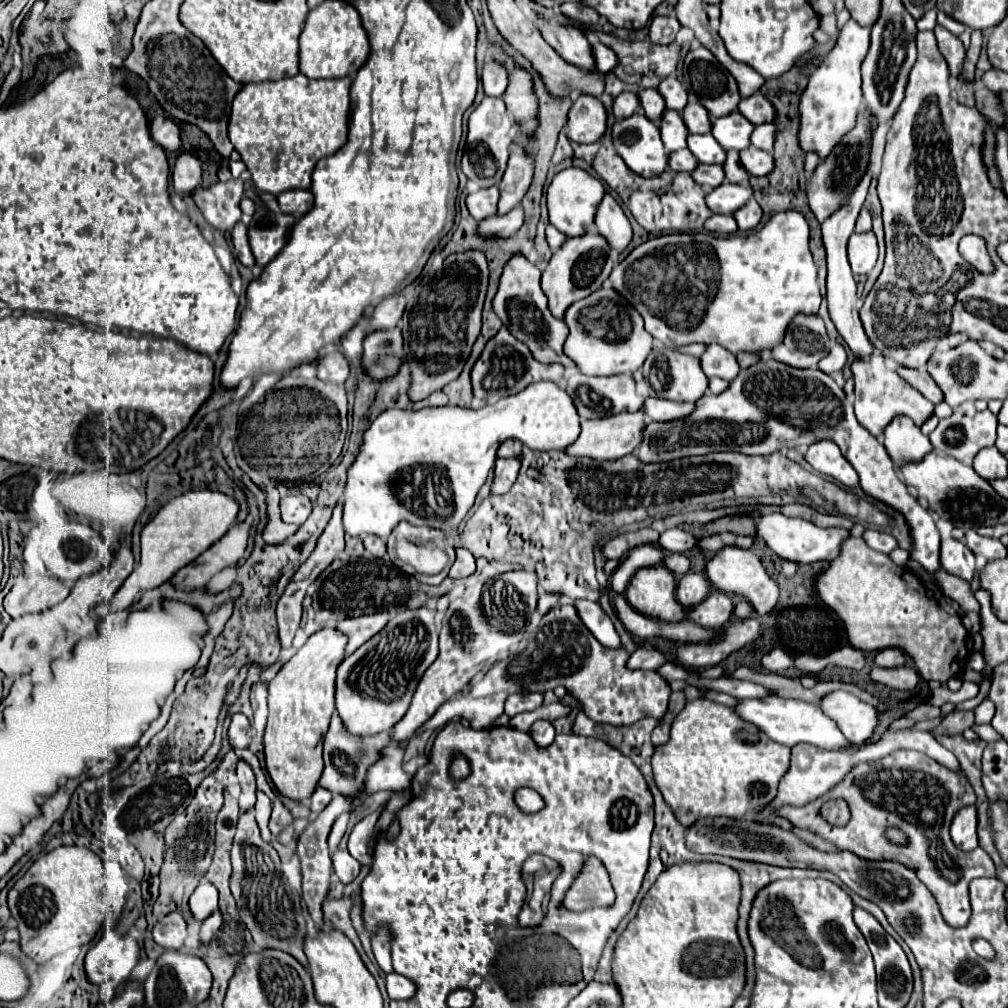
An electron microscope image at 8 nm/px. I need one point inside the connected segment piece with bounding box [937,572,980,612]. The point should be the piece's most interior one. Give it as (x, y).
(954, 587)

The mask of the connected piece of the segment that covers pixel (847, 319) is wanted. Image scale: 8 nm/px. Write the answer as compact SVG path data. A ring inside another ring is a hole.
M865 174L863 182L859 184L859 190L855 190L855 194L851 194L851 202L847 202L847 206L843 206L843 210L839 210L839 214L827 218L827 222L821 224L823 230L823 244L827 250L827 302L829 302L829 314L831 320L837 328L837 332L843 336L843 340L847 342L847 346L853 350L853 354L857 356L867 356L871 354L875 348L871 348L871 342L867 342L863 324L859 320L859 312L855 308L855 300L857 300L857 284L853 280L851 274L851 266L847 262L847 240L853 234L855 228L855 220L859 216L859 210L865 202L867 196L867 188L869 188L869 180L871 176Z

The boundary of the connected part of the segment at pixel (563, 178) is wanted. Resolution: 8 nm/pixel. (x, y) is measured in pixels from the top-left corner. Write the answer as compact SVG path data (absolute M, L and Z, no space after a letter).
M565 168L555 174L547 188L547 208L549 208L549 220L553 226L557 226L563 234L573 236L573 234L585 234L589 226L595 222L595 204L599 198L603 198L605 188L601 180L593 178L581 168Z

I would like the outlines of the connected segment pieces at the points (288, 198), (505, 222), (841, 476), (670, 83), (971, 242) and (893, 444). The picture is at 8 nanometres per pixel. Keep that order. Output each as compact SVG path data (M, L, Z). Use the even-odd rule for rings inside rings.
M287 190L277 196L277 202L279 202L281 212L293 214L299 218L311 210L313 194L309 190Z
M515 206L515 210L511 210L509 214L505 216L491 216L487 220L481 222L479 230L481 234L487 234L487 236L499 236L499 238L507 238L511 234L515 234L525 222L525 212L523 212L523 206Z
M819 440L809 446L805 460L821 474L827 474L841 482L847 488L853 488L859 484L855 468L849 464L849 460L841 454L839 446L833 440Z
M675 76L665 78L663 86L659 86L657 90L663 94L667 108L681 112L687 106L687 90L681 86L681 82Z
M967 234L961 238L959 242L959 252L961 256L973 264L981 274L991 274L993 268L991 268L991 258L989 258L989 252L987 252L987 242L985 238L977 236L977 234Z
M895 416L885 426L883 444L889 456L893 458L895 466L899 466L903 458L923 458L923 454L933 450L929 438L921 434L919 426L915 426L909 416Z

